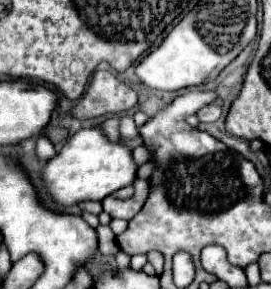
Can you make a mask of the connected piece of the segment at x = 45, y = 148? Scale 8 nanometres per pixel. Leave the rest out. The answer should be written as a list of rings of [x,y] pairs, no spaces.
[[[40,137],[40,139],[36,141],[36,155],[38,155],[40,161],[48,161],[48,157],[52,157],[54,153],[56,153],[56,151],[54,151],[52,143],[50,143],[46,137]]]

